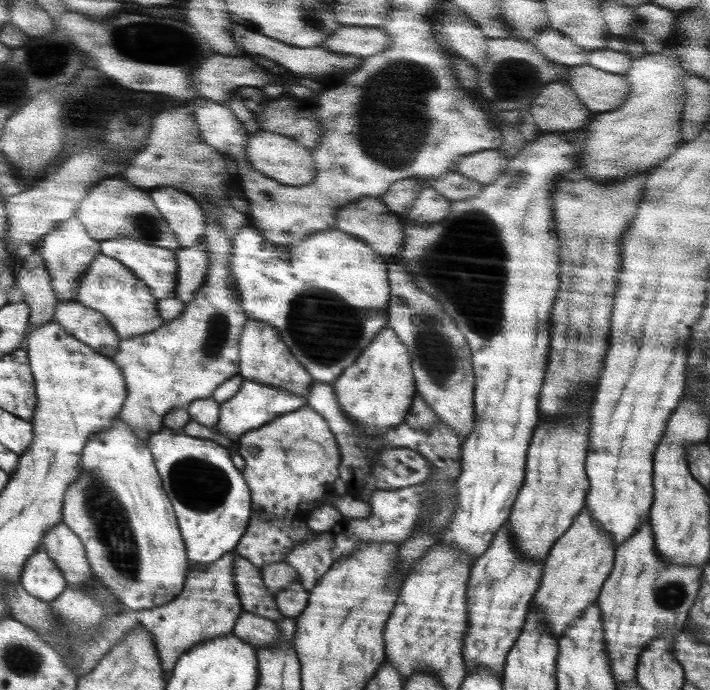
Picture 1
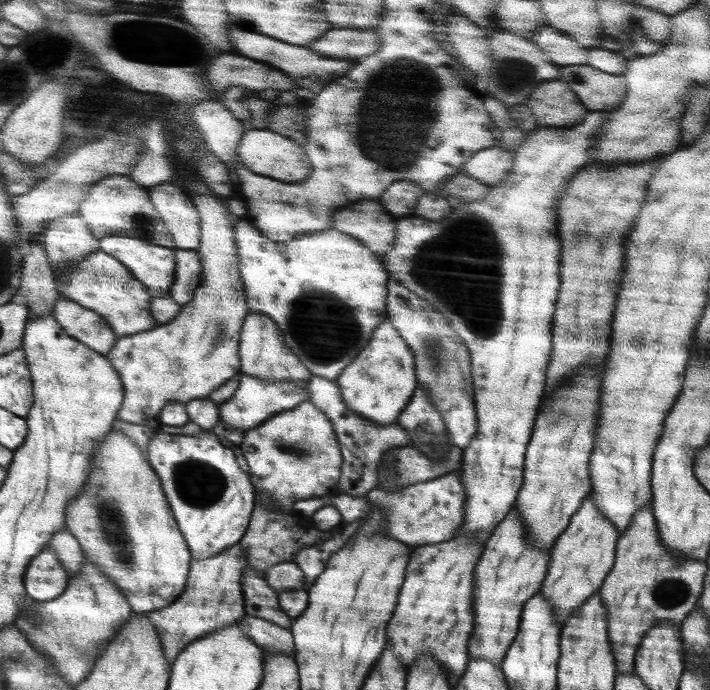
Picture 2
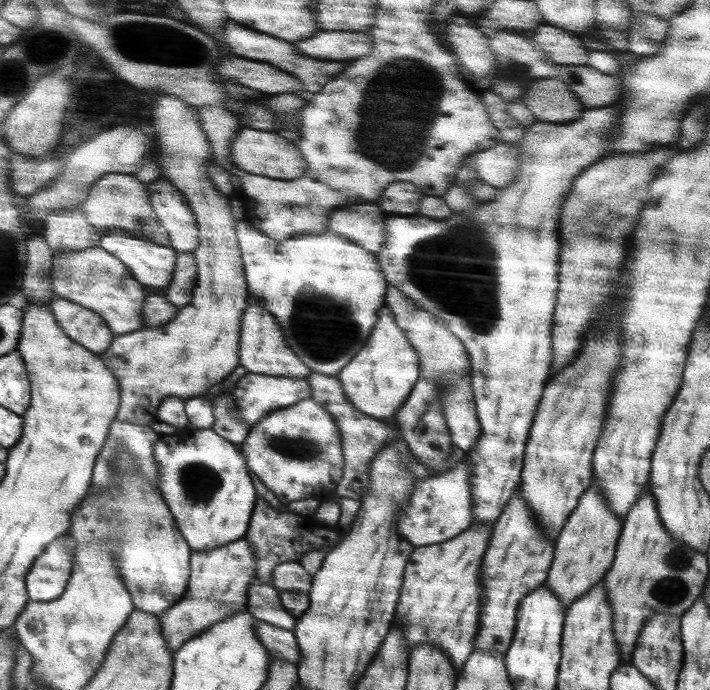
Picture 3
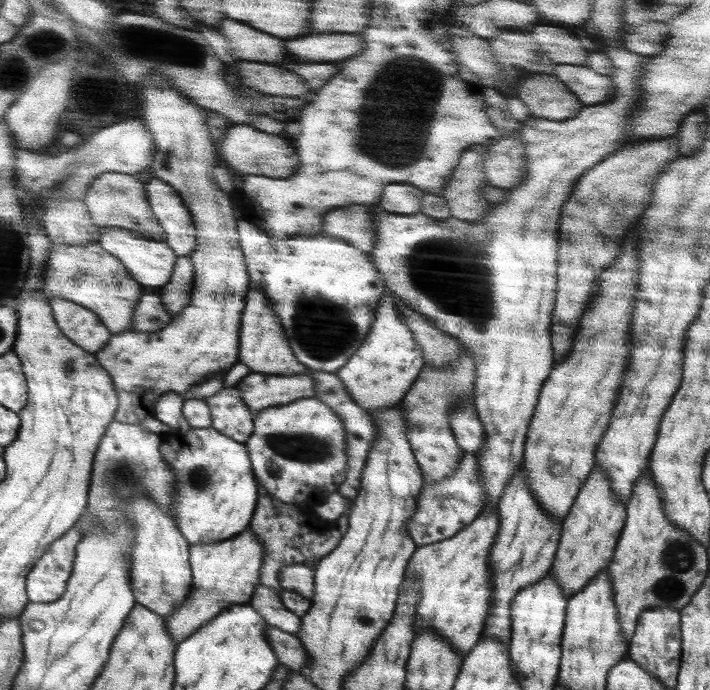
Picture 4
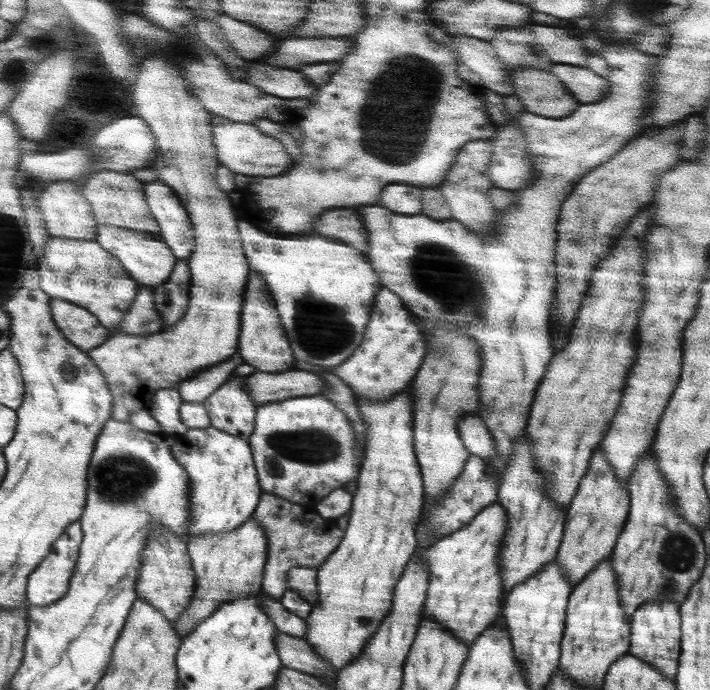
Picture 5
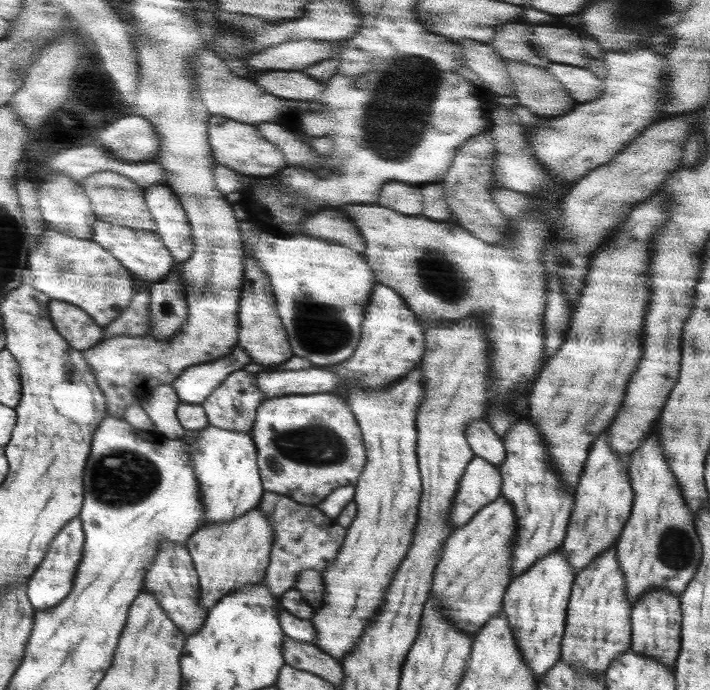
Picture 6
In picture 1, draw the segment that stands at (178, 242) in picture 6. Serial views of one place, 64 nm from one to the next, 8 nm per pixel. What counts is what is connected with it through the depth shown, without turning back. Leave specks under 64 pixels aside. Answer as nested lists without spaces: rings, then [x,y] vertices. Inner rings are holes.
[[[176,187],[151,191],[157,207],[169,222],[184,248],[198,246],[204,238],[206,214],[198,201]]]

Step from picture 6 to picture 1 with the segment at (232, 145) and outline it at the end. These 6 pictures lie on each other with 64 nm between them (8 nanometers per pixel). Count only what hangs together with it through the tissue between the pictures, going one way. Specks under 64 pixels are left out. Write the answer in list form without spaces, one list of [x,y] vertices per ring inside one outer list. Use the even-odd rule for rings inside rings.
[[[261,130],[255,134],[249,133],[248,141],[246,141],[246,156],[248,156],[248,162],[256,170],[274,180],[282,180],[282,184],[302,186],[314,181],[314,177],[318,174],[311,150],[305,145],[298,144],[298,141],[294,140],[293,137],[278,133]]]

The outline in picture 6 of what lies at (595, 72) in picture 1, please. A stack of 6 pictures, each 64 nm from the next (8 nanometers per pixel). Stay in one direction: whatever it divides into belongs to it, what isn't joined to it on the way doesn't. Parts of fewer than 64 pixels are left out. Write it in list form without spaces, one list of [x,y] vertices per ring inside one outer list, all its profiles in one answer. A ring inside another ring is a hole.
[[[552,63],[548,70],[561,81],[577,102],[596,100],[605,91],[604,80],[589,69],[584,70],[578,65]]]

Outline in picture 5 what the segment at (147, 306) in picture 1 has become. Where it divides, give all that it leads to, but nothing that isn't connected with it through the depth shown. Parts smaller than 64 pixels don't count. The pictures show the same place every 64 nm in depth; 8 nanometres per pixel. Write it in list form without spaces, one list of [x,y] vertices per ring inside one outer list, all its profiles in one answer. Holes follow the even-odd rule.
[[[52,236],[44,255],[35,259],[32,269],[24,272],[23,287],[42,289],[53,299],[74,302],[94,312],[112,332],[126,320],[138,298],[141,284],[125,268],[122,260],[100,242]]]

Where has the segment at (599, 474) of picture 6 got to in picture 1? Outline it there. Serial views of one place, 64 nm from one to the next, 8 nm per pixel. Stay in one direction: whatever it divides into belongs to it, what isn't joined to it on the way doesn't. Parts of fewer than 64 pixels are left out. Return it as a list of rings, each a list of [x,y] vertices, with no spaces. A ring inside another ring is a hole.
[[[585,506],[569,531],[557,540],[552,552],[546,557],[541,584],[537,595],[533,597],[533,603],[537,604],[534,606],[536,611],[542,615],[548,631],[554,634],[554,637],[562,638],[570,623],[596,603],[605,580],[616,565],[616,556],[617,546],[614,545],[611,534],[595,522],[594,516]]]

